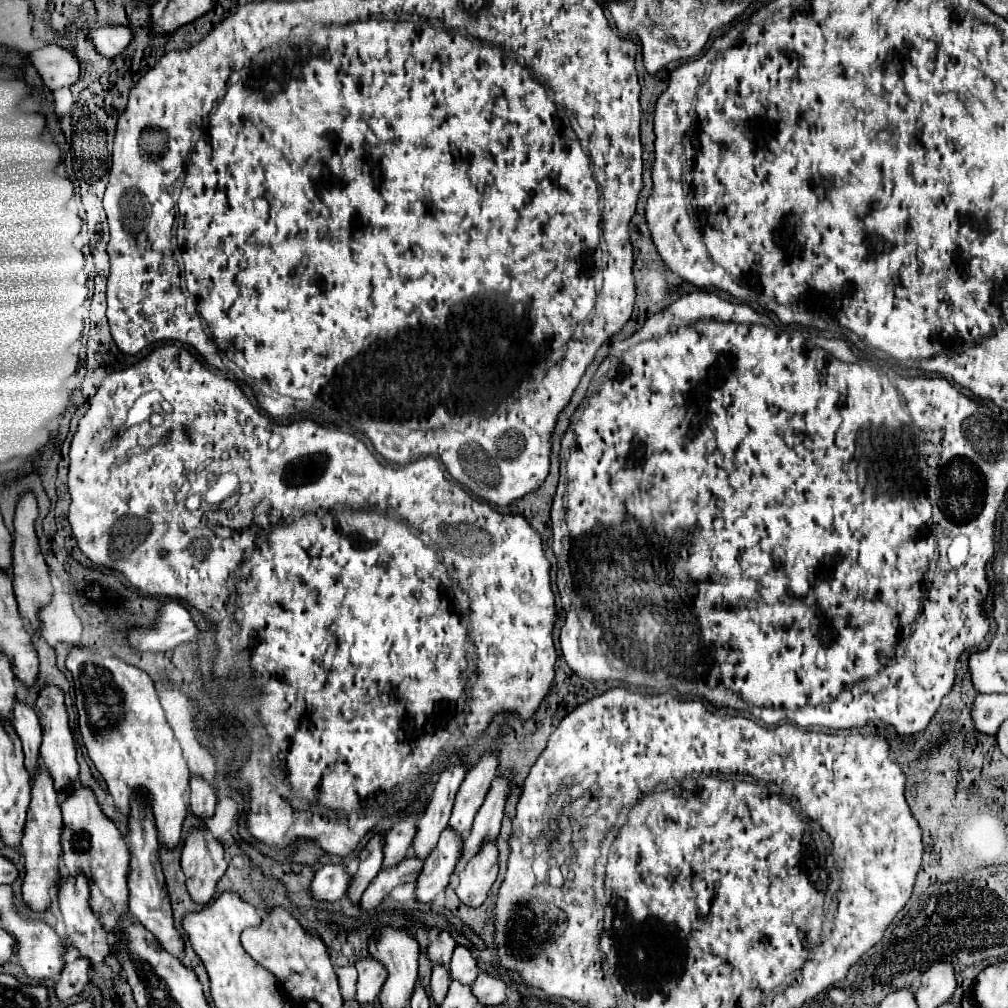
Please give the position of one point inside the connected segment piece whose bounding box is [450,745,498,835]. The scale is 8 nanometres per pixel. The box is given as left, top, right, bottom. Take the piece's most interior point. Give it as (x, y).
(472, 792)

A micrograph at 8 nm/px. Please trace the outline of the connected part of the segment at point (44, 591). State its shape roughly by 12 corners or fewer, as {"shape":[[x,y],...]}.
{"shape":[[20,495],[14,511],[14,593],[38,627],[52,585],[34,521],[38,501]]}

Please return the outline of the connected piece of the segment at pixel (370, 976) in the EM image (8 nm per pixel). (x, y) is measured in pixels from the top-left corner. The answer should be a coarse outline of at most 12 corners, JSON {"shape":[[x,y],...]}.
{"shape":[[368,955],[356,963],[356,999],[374,1001],[386,967]]}

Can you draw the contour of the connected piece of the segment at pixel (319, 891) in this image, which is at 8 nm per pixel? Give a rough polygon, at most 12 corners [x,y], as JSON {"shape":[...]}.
{"shape":[[328,863],[314,875],[312,897],[336,901],[348,893],[352,875]]}

